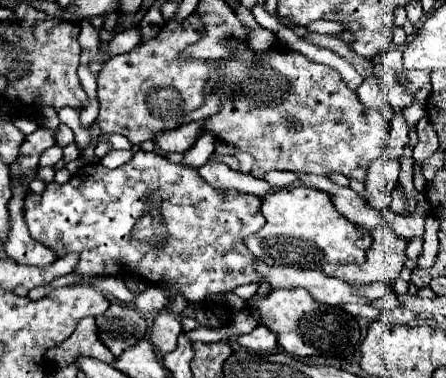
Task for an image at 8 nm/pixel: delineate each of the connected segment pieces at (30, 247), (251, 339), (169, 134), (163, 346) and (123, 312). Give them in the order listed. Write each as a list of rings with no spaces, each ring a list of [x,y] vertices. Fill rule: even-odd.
[[[14,187],[14,195],[8,203],[8,213],[10,213],[10,229],[6,239],[2,241],[2,247],[6,255],[22,265],[50,265],[56,261],[56,255],[44,247],[42,243],[34,241],[28,233],[28,227],[24,223],[24,213],[22,213],[22,199],[28,193],[26,187]]]
[[[260,325],[256,329],[252,329],[248,335],[240,335],[236,339],[236,343],[248,351],[254,351],[254,353],[272,353],[278,347],[276,335]]]
[[[204,119],[200,121],[192,121],[192,123],[186,123],[182,127],[178,127],[178,131],[166,131],[166,133],[160,133],[156,139],[156,145],[166,151],[166,153],[184,153],[192,147],[192,143],[198,139],[198,135],[204,131]]]
[[[160,311],[154,317],[154,325],[152,325],[152,345],[162,351],[162,353],[170,353],[176,347],[178,335],[182,331],[180,321],[176,319],[176,315],[172,315],[170,311]]]
[[[118,301],[110,303],[108,311],[96,317],[96,325],[100,341],[114,357],[122,355],[122,351],[130,349],[134,343],[138,343],[138,339],[146,337],[148,329],[148,323],[140,311]]]

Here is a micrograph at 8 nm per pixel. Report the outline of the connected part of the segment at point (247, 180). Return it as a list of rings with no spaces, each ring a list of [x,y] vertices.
[[[206,161],[198,173],[202,175],[202,179],[206,179],[208,183],[212,183],[214,187],[220,189],[230,189],[230,191],[242,191],[248,195],[258,195],[264,197],[266,193],[272,191],[272,185],[264,179],[256,179],[252,175],[246,173],[238,173],[232,171],[228,165],[218,163],[218,161]]]

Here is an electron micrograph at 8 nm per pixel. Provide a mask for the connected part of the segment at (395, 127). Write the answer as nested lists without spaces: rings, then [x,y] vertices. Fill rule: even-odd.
[[[398,111],[394,113],[392,121],[390,121],[390,133],[386,137],[386,149],[384,149],[384,157],[400,157],[402,149],[408,143],[408,123],[404,119],[404,113]]]

